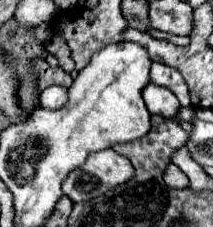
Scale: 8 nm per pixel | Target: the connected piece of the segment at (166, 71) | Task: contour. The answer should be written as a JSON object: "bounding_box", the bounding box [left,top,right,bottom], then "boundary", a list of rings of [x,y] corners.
{"bounding_box":[150,62,190,106],"boundary":[[[154,62],[152,70],[150,70],[150,80],[158,86],[164,86],[168,90],[172,90],[176,94],[176,98],[180,100],[182,106],[190,106],[190,94],[188,94],[188,86],[182,78],[182,74],[176,68],[170,68],[166,64]]]}

